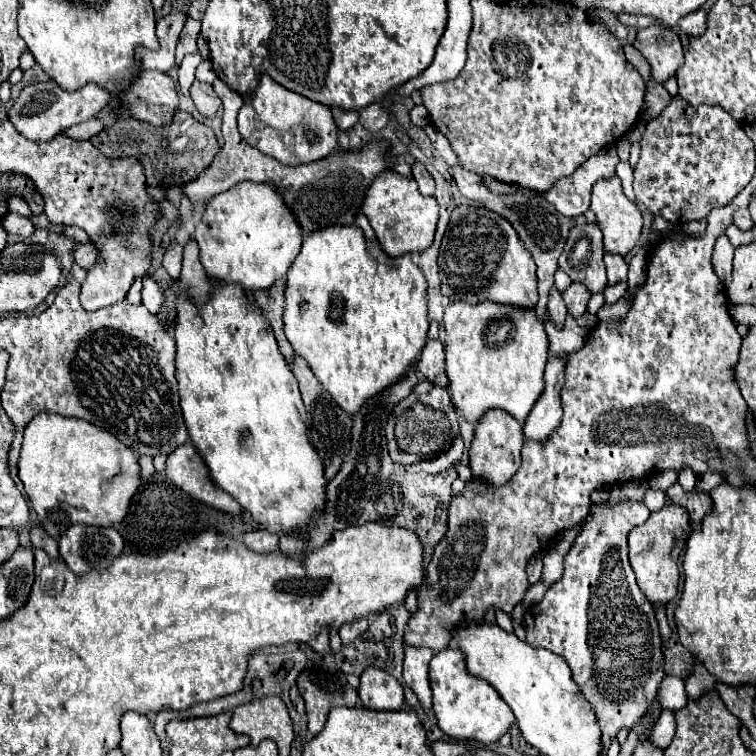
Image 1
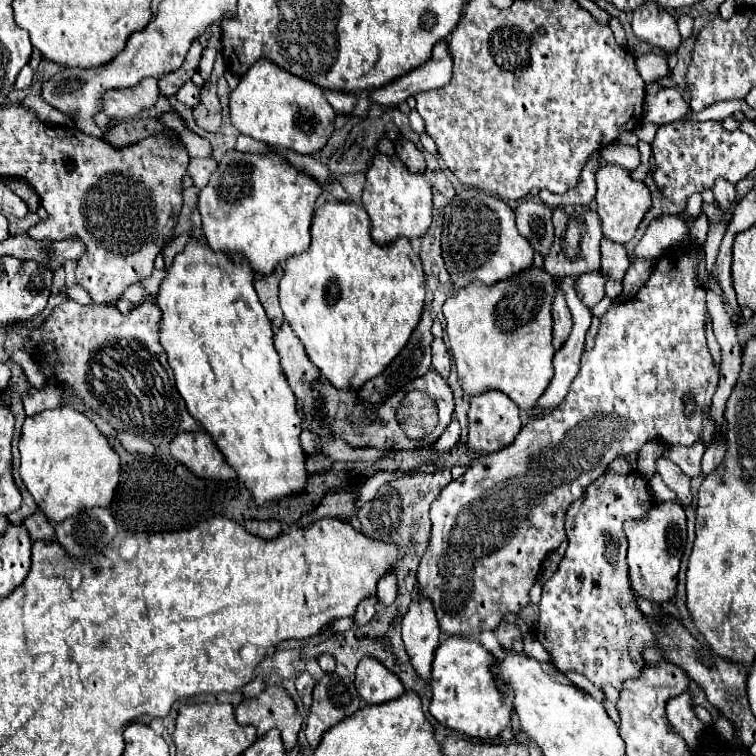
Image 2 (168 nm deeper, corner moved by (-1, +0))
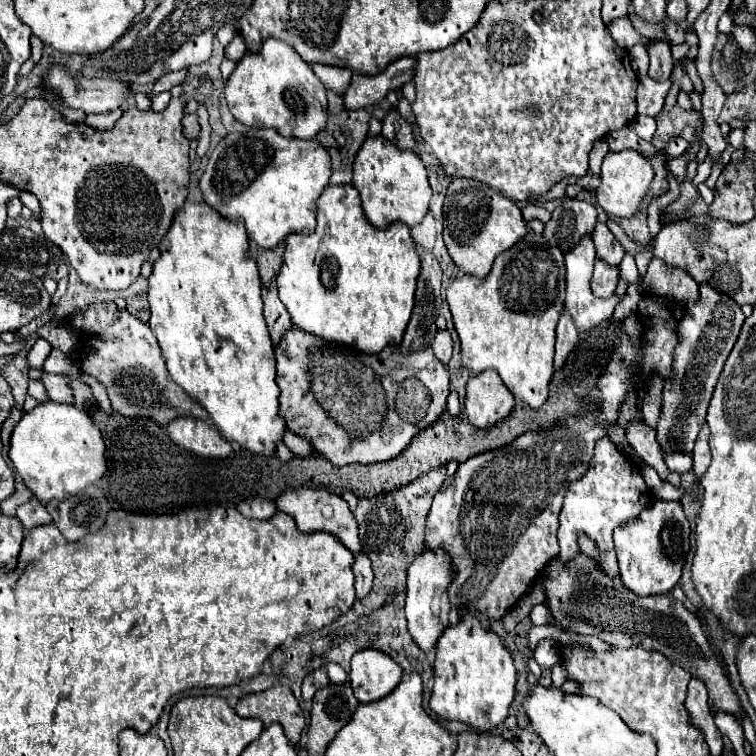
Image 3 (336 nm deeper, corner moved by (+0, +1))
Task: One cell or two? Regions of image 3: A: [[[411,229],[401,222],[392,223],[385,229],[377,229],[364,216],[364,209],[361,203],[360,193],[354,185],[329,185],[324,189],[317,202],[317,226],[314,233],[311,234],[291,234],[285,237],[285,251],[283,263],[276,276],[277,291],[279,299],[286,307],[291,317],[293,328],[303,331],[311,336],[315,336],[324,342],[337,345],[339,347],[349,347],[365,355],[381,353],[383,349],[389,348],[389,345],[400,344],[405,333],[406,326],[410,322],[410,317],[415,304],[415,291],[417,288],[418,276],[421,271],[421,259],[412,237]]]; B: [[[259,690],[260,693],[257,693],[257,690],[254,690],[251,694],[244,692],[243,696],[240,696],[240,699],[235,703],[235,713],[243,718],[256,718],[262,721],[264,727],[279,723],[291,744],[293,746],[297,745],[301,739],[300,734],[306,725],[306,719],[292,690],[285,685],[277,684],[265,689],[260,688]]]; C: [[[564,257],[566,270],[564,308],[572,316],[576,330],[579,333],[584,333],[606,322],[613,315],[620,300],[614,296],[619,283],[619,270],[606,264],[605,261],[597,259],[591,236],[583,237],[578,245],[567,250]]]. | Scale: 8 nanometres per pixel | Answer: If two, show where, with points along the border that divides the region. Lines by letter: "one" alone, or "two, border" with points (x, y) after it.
A: one
B: one
C: two, border (596, 257), (590, 277), (591, 290), (596, 296), (603, 298), (613, 296)

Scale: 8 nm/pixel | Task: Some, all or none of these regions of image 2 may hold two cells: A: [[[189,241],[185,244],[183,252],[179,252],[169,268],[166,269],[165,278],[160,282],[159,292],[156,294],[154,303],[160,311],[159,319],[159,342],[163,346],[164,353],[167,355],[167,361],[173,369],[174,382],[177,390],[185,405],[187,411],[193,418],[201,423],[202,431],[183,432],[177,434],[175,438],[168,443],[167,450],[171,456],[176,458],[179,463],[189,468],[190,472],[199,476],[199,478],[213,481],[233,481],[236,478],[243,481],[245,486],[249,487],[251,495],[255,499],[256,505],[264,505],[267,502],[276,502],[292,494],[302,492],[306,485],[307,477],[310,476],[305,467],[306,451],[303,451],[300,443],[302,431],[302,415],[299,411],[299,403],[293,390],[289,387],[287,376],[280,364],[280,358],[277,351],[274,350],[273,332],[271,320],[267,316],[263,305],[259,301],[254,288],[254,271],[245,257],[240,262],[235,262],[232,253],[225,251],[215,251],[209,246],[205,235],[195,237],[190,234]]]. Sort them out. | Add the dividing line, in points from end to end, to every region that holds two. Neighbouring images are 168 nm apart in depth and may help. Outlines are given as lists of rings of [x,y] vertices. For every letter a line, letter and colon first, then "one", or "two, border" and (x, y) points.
A: two, border (203, 430), (210, 436), (226, 461), (235, 470), (237, 477)

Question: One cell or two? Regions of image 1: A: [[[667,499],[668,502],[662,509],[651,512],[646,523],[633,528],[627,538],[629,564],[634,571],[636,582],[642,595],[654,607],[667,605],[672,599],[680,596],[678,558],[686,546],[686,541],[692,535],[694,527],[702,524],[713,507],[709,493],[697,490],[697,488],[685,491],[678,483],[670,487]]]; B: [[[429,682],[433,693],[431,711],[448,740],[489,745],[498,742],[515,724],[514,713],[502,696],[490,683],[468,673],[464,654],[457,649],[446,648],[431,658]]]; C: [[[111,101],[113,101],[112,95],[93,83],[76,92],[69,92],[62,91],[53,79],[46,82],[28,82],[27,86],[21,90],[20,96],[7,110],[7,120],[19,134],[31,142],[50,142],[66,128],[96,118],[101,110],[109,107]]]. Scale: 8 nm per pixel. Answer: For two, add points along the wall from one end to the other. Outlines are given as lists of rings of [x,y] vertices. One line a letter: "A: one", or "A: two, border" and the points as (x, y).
A: two, border (668, 502), (681, 505), (689, 514), (690, 522), (694, 526)
B: one
C: one

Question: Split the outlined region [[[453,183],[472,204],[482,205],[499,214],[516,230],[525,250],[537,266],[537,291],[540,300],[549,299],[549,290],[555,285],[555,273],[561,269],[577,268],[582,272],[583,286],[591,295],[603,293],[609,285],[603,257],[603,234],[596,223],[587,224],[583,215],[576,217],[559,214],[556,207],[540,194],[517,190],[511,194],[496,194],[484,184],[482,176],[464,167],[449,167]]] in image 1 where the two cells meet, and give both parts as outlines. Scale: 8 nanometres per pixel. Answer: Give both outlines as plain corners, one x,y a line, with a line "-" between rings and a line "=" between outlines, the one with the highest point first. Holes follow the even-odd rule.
449,167
453,183
472,204
482,205
490,211
499,214
516,230
525,250
537,266
537,291
540,300
549,299
549,290
555,285
555,273
559,270
558,260
562,250
565,250
571,230
575,226
582,226
587,222
583,215
576,217
559,214
556,207
550,204
540,194
528,190
517,190
511,194
496,194
484,184
482,176
464,167
=
584,223
571,230
565,250
558,260
559,269
577,268
582,272
583,286
591,295
603,293
609,285
603,257
603,234
596,223

